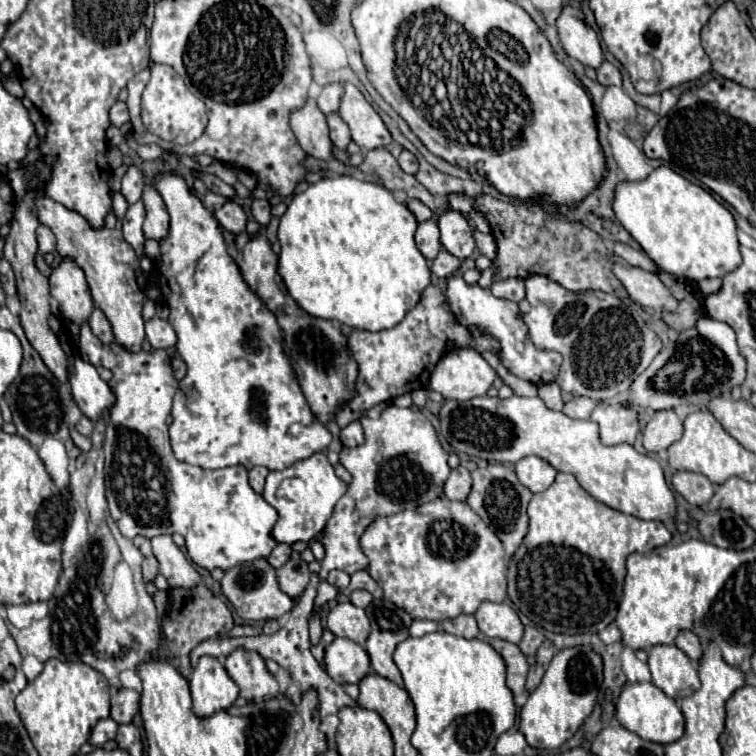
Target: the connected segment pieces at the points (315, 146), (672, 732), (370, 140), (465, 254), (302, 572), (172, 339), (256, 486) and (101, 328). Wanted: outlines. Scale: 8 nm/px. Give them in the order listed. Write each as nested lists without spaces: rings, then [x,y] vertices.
[[[309,98],[299,112],[291,114],[291,128],[299,140],[299,146],[309,156],[317,160],[333,160],[333,142],[329,138],[327,120],[313,98]]]
[[[625,682],[617,700],[615,718],[643,740],[651,740],[657,744],[669,744],[683,736],[683,712],[673,698],[669,698],[663,690],[659,690],[651,682]]]
[[[349,82],[345,84],[345,94],[341,98],[339,114],[349,124],[351,136],[361,146],[361,150],[369,152],[375,148],[389,146],[393,142],[393,138],[391,138],[387,126],[383,124],[383,120],[379,118],[379,114],[365,100],[365,96]]]
[[[449,210],[449,212],[441,214],[437,224],[441,230],[441,244],[447,252],[457,256],[459,260],[465,260],[473,254],[475,240],[471,234],[471,226],[459,212]]]
[[[287,560],[279,570],[277,570],[277,580],[279,580],[279,588],[291,596],[293,600],[299,598],[305,590],[305,586],[309,584],[309,568],[305,560]]]
[[[151,318],[145,324],[145,334],[147,334],[147,340],[151,342],[153,348],[171,348],[171,346],[177,344],[175,330],[167,320]]]
[[[253,466],[253,468],[249,470],[249,484],[251,484],[251,488],[253,488],[257,494],[263,492],[263,484],[265,484],[267,474],[269,474],[269,470],[263,468],[263,466]]]
[[[99,308],[93,310],[93,314],[91,314],[91,318],[89,318],[89,326],[91,326],[93,334],[95,334],[99,340],[103,340],[103,344],[111,344],[111,342],[115,340],[115,338],[113,338],[111,324],[109,324],[109,320],[105,318],[105,314],[103,314]]]

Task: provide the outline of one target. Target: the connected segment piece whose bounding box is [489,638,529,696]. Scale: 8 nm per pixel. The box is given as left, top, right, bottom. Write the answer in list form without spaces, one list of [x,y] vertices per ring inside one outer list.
[[[491,638],[489,644],[501,654],[503,662],[505,662],[505,672],[507,672],[507,688],[517,696],[525,692],[525,678],[527,678],[527,660],[525,656],[519,652],[517,644],[499,640],[499,638]]]

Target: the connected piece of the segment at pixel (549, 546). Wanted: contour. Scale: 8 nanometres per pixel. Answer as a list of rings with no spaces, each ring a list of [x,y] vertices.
[[[559,472],[547,490],[533,494],[527,516],[527,536],[509,562],[509,598],[535,626],[561,634],[601,632],[607,628],[615,620],[615,608],[619,596],[623,596],[623,564],[627,556],[633,552],[649,552],[669,544],[673,538],[663,522],[639,520],[597,502],[579,486],[573,474],[565,472]]]

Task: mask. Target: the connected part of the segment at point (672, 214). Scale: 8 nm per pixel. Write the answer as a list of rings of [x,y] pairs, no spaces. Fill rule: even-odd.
[[[667,166],[655,168],[645,180],[639,182],[619,182],[613,192],[613,212],[623,228],[633,236],[635,242],[645,250],[645,254],[665,272],[673,274],[675,278],[701,282],[705,278],[721,278],[731,268],[739,266],[739,242],[737,242],[737,228],[731,212],[719,204],[705,188],[691,184],[677,172]]]

